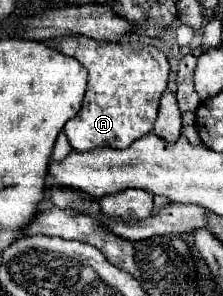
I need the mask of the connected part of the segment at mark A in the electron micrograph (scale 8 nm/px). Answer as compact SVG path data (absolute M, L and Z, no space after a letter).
M84 35L62 39L56 51L78 59L88 71L82 109L64 125L64 133L74 151L92 151L96 147L126 149L152 131L158 103L168 87L170 75L170 63L162 51L140 43L96 43L94 39L84 39Z

